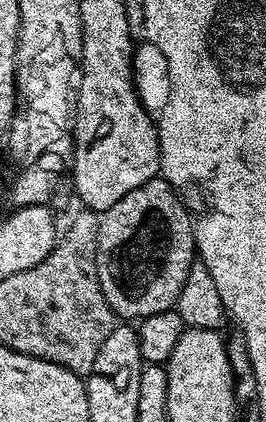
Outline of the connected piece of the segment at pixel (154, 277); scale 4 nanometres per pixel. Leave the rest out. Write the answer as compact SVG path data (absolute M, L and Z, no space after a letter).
M156 175L141 183L141 187L133 187L129 195L117 199L113 207L102 210L99 218L99 246L97 247L97 271L101 291L111 305L111 309L120 318L142 319L149 315L163 313L166 309L174 309L181 295L181 287L185 287L185 275L189 275L191 262L196 260L195 225L193 217L187 214L181 198L175 194L170 180Z

